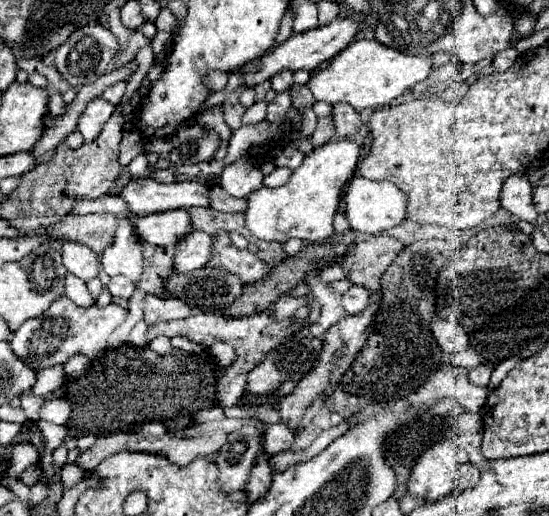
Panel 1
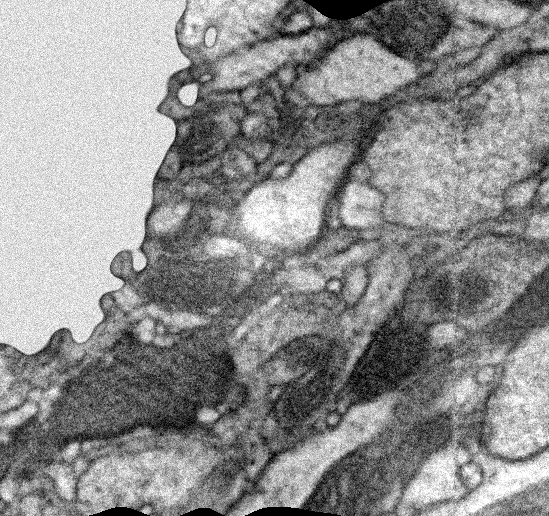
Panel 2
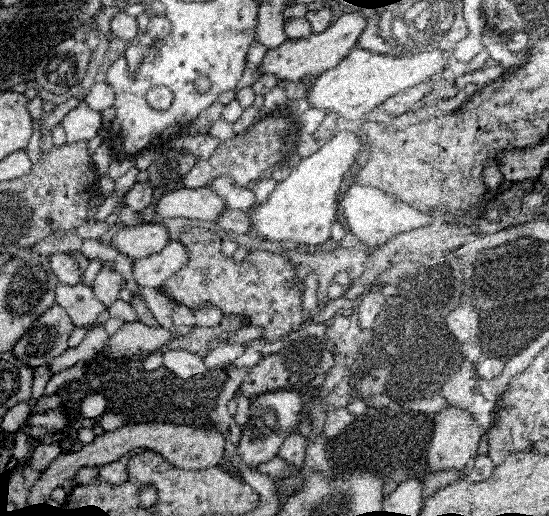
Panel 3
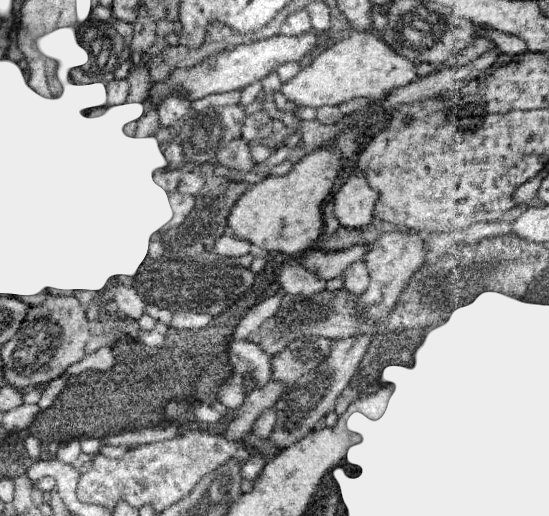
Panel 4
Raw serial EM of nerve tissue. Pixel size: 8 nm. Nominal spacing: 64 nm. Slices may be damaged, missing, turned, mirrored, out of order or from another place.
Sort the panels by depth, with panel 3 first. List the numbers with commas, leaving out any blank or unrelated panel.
3, 1, 2, 4

